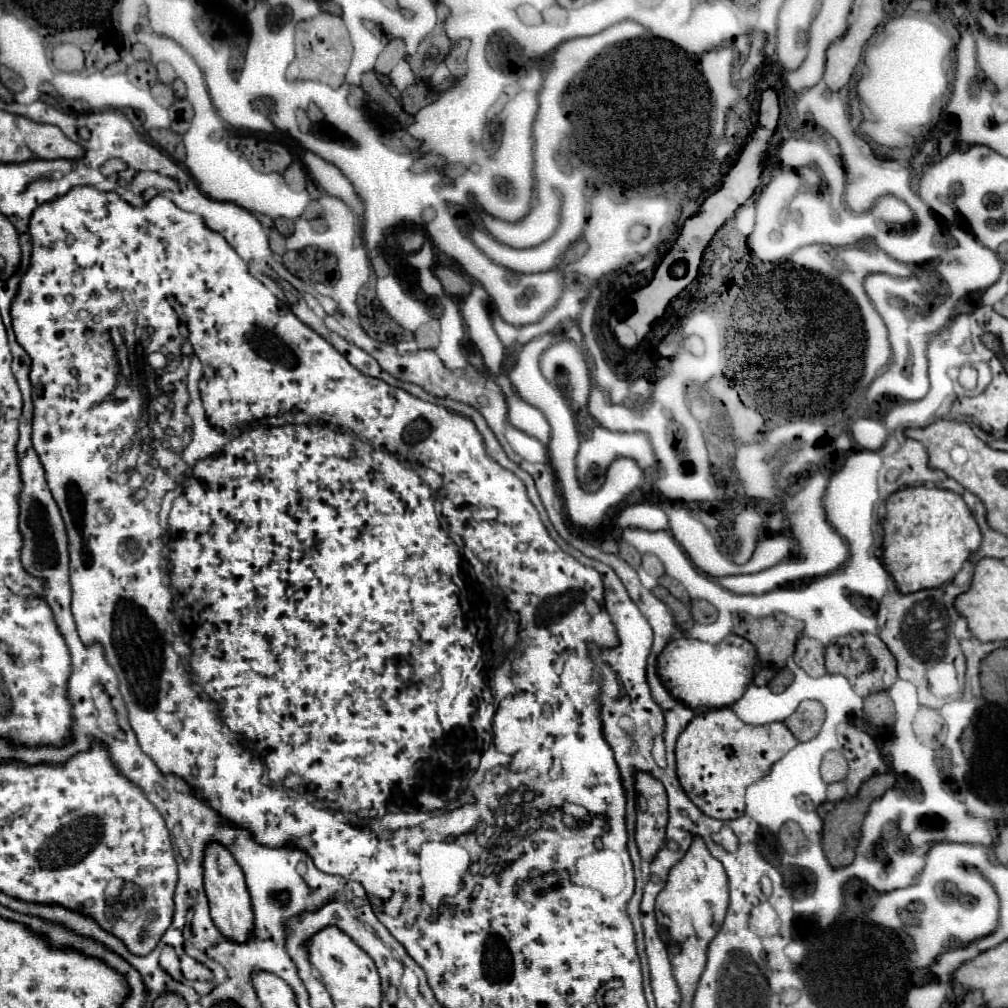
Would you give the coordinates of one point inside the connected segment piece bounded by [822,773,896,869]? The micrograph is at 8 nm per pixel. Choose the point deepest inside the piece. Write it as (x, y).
(842, 825)

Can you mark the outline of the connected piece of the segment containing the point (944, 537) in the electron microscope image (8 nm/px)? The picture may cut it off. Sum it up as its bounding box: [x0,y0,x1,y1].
[884,487,980,593]

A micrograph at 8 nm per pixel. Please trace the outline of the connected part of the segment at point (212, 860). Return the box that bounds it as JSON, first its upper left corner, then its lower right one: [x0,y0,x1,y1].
[202,841,254,943]

